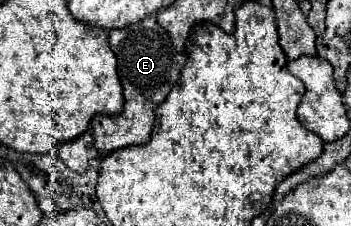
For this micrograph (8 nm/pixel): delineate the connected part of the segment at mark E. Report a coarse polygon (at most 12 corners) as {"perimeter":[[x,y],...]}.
{"perimeter":[[149,16],[111,30],[125,108],[91,122],[97,158],[151,140],[187,56]]}

